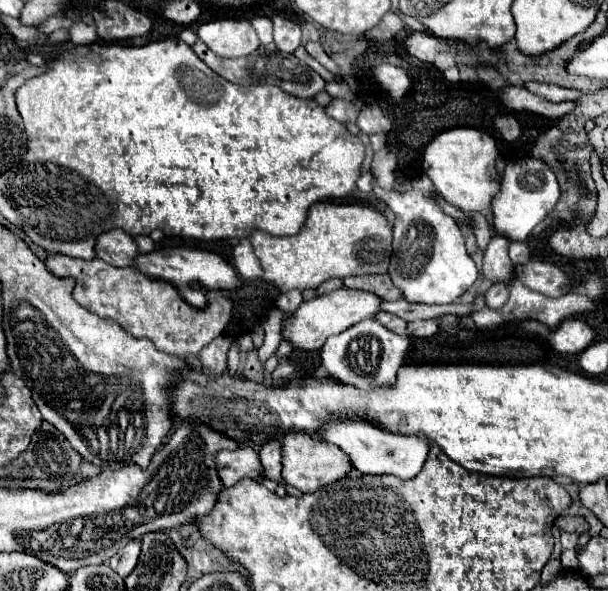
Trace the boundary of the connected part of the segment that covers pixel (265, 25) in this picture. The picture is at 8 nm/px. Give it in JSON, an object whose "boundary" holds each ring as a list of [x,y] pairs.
{"boundary":[[[254,17],[252,25],[254,25],[262,45],[270,45],[273,42],[273,22],[268,17]]]}

